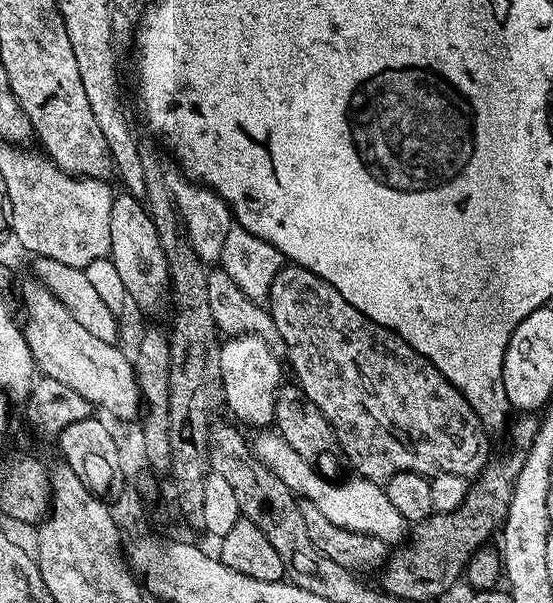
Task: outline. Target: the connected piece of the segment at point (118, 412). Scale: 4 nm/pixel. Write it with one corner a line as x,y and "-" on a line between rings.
37,280
29,281
22,286
22,310
27,318
21,328
35,367
45,377
60,380
60,384
68,384
68,388
80,392
80,396
99,411
107,410
114,418
137,419
143,405
133,361
127,355
125,358
115,343
100,340
90,335
81,324
76,324
72,312
48,292
46,285

